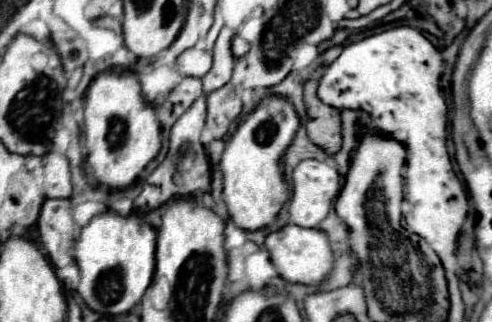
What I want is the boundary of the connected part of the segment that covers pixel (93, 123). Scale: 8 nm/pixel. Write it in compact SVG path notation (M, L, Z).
M101 72L85 96L85 148L87 164L99 184L121 190L129 188L141 170L161 150L161 126L155 110L143 100L141 84L133 72Z

